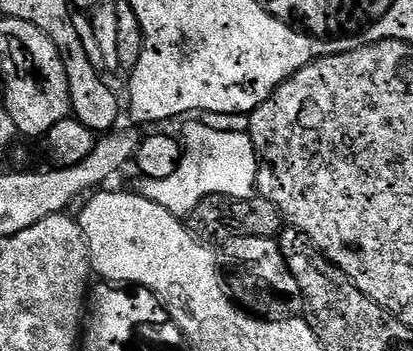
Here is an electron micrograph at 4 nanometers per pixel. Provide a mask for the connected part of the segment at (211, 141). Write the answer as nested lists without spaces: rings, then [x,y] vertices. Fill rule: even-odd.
[[[187,121],[181,136],[182,155],[175,173],[160,180],[140,178],[138,194],[169,209],[169,213],[186,217],[202,199],[210,195],[228,195],[234,199],[250,199],[256,194],[255,178],[259,157],[251,144],[250,134],[209,129],[198,121]]]

